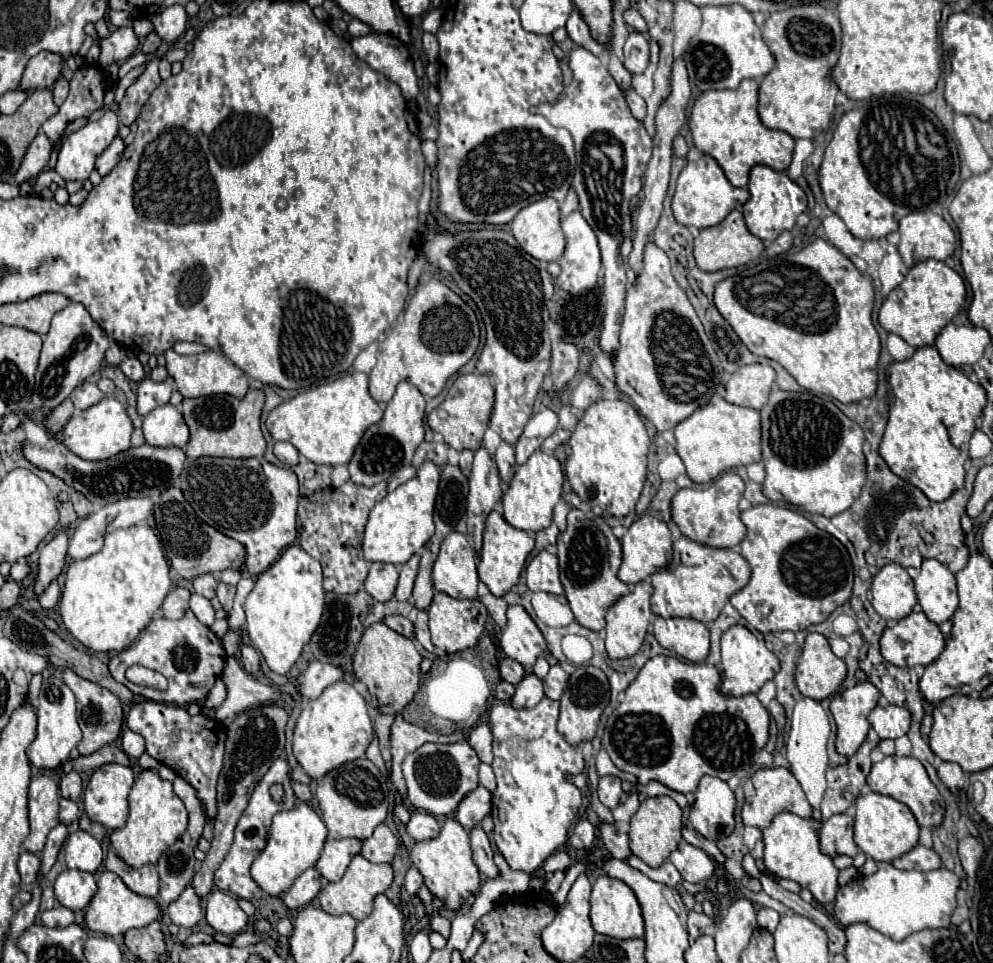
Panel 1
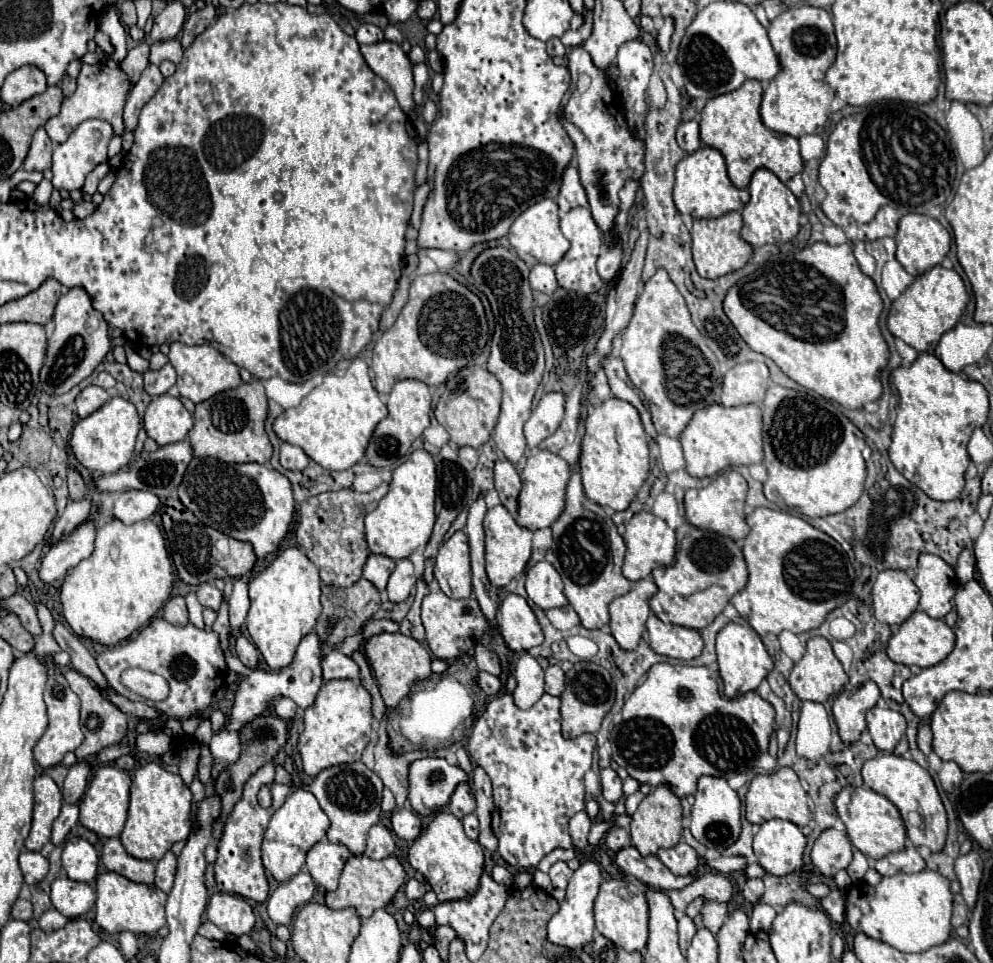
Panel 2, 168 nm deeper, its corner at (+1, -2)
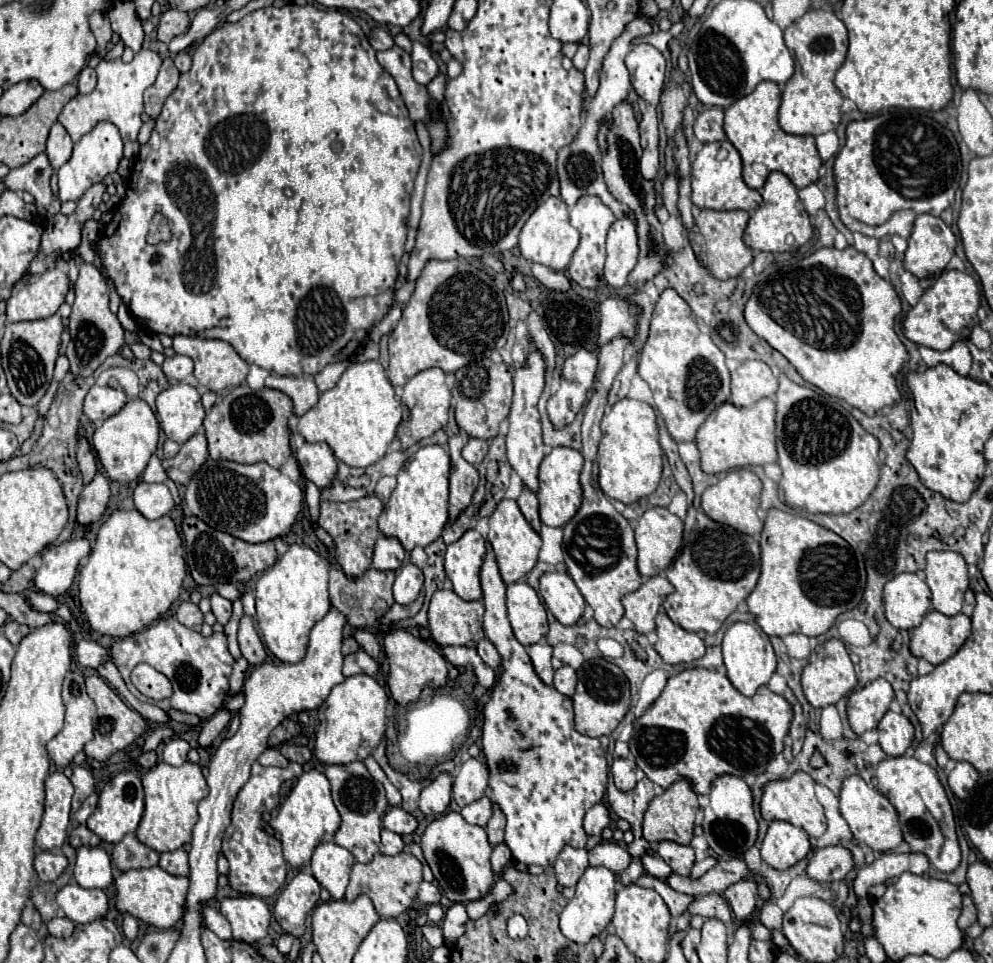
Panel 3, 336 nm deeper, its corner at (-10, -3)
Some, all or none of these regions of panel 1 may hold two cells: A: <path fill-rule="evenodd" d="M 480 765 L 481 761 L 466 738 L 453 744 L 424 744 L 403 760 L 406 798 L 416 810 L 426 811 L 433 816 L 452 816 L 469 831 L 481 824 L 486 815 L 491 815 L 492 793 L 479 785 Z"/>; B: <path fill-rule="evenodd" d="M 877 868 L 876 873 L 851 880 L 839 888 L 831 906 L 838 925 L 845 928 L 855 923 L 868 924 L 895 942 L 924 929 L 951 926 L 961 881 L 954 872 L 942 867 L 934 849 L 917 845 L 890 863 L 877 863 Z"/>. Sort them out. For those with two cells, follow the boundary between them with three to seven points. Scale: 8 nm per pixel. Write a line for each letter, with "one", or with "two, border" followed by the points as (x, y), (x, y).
A: two, border (479, 785), (472, 789), (457, 804), (452, 815)
B: two, border (888, 863), (902, 869), (929, 870), (941, 867)

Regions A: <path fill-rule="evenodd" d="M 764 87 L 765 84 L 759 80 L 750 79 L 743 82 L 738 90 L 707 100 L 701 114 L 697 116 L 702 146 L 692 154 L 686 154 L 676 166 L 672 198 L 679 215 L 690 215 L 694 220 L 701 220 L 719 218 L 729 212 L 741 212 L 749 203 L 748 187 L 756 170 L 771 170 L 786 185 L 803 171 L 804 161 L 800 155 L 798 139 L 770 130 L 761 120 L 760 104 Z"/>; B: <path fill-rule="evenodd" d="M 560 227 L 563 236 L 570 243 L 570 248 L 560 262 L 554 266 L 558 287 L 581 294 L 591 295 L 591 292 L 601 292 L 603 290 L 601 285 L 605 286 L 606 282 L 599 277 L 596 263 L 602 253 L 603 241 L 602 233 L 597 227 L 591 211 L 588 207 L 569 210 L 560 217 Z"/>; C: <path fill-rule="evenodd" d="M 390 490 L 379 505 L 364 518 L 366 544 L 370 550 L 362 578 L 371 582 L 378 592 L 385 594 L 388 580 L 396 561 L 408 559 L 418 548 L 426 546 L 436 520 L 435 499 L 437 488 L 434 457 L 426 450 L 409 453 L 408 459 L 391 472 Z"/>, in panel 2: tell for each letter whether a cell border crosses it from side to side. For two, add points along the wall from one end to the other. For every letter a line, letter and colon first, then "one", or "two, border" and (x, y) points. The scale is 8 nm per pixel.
A: two, border (702, 145), (714, 147), (724, 159), (728, 179), (736, 187), (747, 189)
B: one
C: two, border (370, 553), (386, 555), (395, 561)

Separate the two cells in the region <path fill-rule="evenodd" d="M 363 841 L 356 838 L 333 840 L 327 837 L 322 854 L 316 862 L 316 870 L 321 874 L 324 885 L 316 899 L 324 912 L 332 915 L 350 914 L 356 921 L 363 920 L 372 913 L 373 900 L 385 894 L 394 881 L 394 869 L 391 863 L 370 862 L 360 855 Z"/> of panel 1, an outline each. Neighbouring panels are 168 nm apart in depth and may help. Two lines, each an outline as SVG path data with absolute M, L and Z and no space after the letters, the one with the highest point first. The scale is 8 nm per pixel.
M327 837L322 854L315 865L324 882L341 880L353 856L357 856L361 851L362 844L363 841L356 838L333 840L332 837Z
M358 853L357 856L353 856L341 880L329 883L324 882L316 902L328 914L350 914L356 921L360 921L372 913L374 898L380 894L385 894L393 881L394 869L391 863L375 864Z

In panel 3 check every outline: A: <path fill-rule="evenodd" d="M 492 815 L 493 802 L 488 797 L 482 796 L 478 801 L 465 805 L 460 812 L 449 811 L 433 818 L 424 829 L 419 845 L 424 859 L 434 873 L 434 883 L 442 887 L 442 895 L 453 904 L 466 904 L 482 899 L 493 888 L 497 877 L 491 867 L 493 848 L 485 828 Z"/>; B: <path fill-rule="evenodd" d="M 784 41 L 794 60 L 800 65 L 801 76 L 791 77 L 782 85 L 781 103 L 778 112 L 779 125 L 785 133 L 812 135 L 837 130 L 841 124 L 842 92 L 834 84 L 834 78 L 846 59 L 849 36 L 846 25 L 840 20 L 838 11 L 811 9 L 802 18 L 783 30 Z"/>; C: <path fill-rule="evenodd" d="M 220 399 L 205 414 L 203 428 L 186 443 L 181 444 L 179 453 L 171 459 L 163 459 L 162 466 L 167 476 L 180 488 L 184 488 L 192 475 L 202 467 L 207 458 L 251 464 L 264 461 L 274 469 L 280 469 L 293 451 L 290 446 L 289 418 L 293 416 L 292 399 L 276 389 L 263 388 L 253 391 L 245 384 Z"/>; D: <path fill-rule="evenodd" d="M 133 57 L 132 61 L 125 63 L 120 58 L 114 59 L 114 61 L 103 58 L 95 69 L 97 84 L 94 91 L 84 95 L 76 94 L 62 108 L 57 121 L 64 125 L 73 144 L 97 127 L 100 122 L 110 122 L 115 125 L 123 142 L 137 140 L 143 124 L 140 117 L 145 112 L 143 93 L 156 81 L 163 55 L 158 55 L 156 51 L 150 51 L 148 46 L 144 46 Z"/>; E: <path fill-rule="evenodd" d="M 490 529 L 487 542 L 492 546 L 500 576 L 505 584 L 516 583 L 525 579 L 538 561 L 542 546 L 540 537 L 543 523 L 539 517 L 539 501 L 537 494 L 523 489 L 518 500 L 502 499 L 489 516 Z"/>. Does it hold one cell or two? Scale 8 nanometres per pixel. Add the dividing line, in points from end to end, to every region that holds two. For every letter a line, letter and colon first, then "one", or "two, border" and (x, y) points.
A: two, border (458, 812), (468, 822), (484, 827)
B: one
C: two, border (202, 428), (205, 434), (209, 457)
D: one
E: two, border (517, 501), (523, 517), (539, 534)

